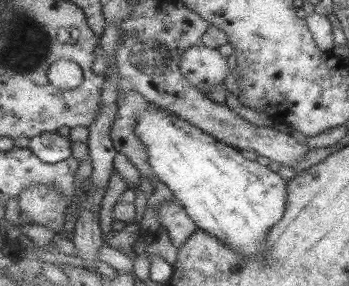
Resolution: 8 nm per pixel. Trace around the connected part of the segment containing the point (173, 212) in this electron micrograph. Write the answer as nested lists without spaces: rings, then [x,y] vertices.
[[[164,200],[159,207],[159,221],[169,231],[172,242],[179,249],[200,230],[189,211],[176,200]]]

